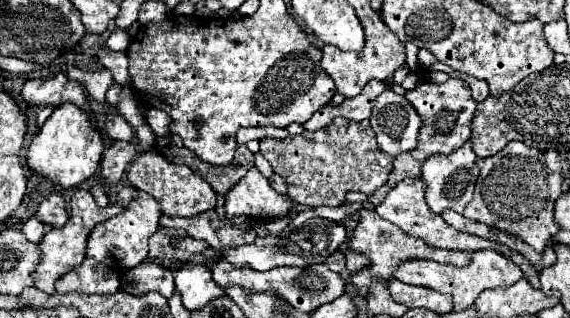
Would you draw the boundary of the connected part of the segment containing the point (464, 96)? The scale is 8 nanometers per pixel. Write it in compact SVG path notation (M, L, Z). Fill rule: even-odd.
M449 79L445 83L419 83L415 89L405 91L405 97L415 107L415 111L419 113L419 117L423 121L421 131L419 131L419 145L411 153L407 153L409 157L395 157L393 171L389 173L387 185L379 187L375 193L369 195L369 201L373 205L379 205L385 199L387 191L391 191L401 179L419 177L421 175L421 163L429 155L453 151L453 149L461 147L465 141L469 141L469 135L471 135L471 119L475 115L477 103L471 97L469 85L465 81L461 81L461 79Z

